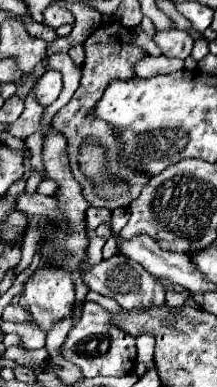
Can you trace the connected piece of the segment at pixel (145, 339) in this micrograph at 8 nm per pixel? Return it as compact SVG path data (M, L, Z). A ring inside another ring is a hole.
M144 333L144 335L136 337L136 345L138 345L138 361L142 361L150 367L152 359L154 359L154 339L152 339L152 335Z

